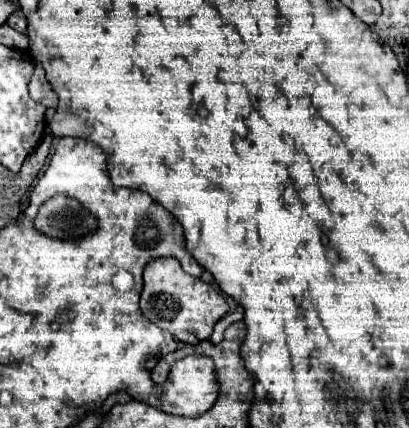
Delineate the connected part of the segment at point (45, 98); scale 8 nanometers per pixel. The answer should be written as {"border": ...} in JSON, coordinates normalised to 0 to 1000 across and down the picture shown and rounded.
{"border":[[[86,147],[86,171],[81,171],[76,189],[71,189],[71,217],[76,217],[76,227],[86,236],[105,241],[110,250],[139,250],[139,222],[125,208],[125,199],[120,199],[120,189],[110,180],[110,161],[95,147]]]}

